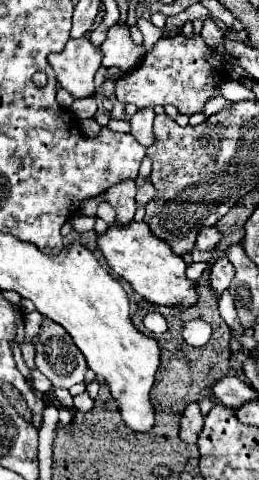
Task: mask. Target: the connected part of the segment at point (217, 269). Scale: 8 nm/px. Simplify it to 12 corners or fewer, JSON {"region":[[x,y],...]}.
{"region":[[225,255],[211,267],[211,287],[221,295],[235,271]]}

